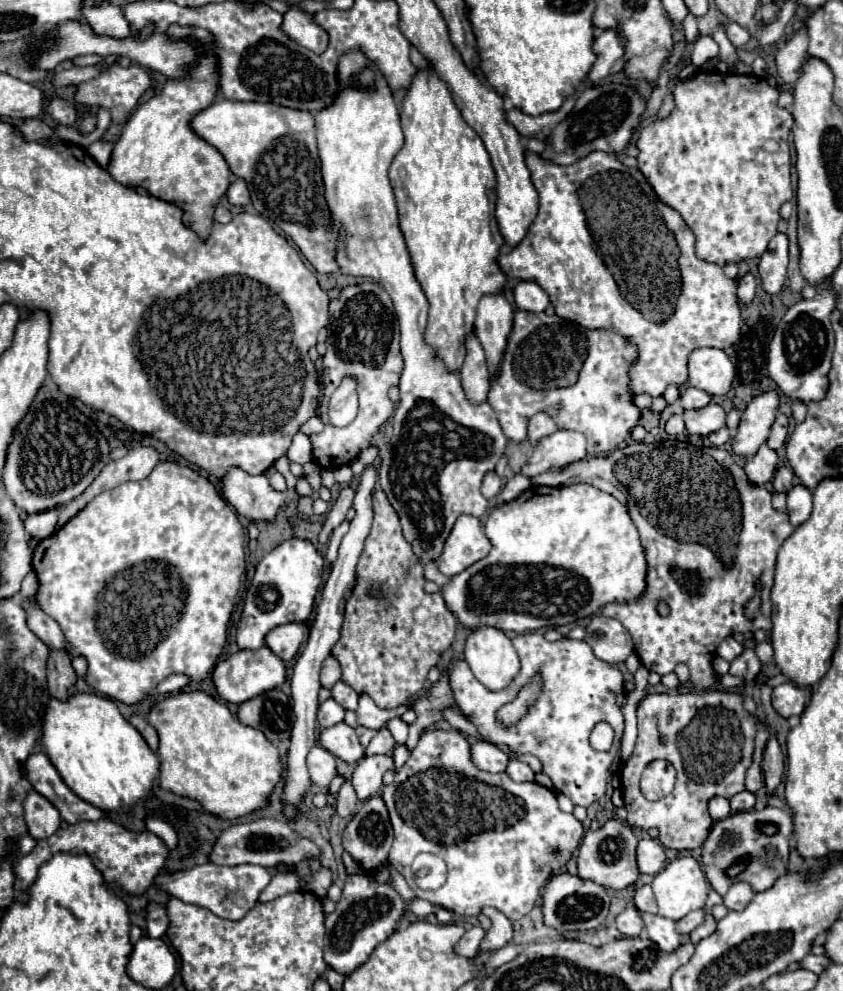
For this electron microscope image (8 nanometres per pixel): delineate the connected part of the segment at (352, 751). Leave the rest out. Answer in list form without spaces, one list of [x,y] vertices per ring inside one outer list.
[[[337,723],[333,727],[327,727],[321,731],[319,735],[319,747],[327,749],[329,753],[333,753],[335,757],[347,761],[347,763],[355,763],[357,759],[361,759],[365,755],[365,749],[361,747],[355,729],[351,729],[345,723]]]

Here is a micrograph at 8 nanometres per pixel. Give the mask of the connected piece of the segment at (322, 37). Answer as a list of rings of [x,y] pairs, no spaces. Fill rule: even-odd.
[[[299,9],[285,13],[283,31],[287,31],[287,35],[311,51],[325,51],[327,47],[327,33],[311,21],[309,13],[303,13]]]

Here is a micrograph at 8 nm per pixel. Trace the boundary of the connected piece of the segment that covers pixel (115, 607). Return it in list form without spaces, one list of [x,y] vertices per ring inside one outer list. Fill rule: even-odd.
[[[161,461],[157,463],[157,467],[151,471],[147,479],[123,483],[111,491],[103,491],[91,503],[87,503],[85,509],[81,509],[73,519],[69,519],[59,531],[55,531],[53,535],[37,543],[33,551],[33,571],[37,573],[39,579],[37,603],[49,617],[53,617],[59,623],[69,653],[87,659],[87,673],[83,675],[87,685],[95,693],[103,693],[125,705],[135,705],[141,699],[145,699],[149,693],[153,693],[157,685],[173,673],[185,673],[193,681],[201,681],[209,675],[227,641],[227,623],[235,605],[235,597],[241,587],[241,575],[245,571],[243,545],[245,545],[243,525],[239,523],[235,509],[221,497],[215,485],[211,485],[207,479],[203,479],[189,467]]]

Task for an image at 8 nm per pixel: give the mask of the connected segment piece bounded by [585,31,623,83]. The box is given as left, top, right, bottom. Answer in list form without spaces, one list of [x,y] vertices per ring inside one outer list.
[[[603,31],[601,35],[597,35],[593,41],[593,53],[597,55],[597,59],[585,79],[597,83],[607,77],[617,61],[623,57],[623,45],[619,41],[619,35],[615,31]]]

